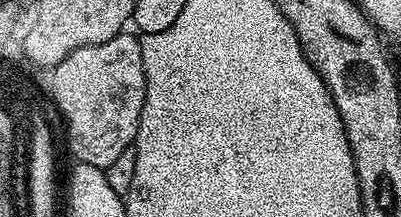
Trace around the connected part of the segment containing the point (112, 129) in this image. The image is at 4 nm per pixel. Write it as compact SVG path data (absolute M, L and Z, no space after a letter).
M125 31L106 43L83 47L56 73L56 97L64 106L79 164L106 170L122 151L133 148L144 106L144 68L139 40Z

